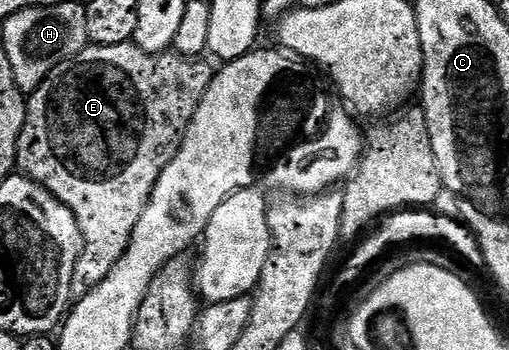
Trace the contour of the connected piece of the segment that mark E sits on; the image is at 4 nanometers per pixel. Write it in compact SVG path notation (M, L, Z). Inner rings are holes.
M129 41L119 45L91 44L84 51L80 51L80 55L60 63L60 67L53 69L48 75L48 79L44 79L44 83L40 83L37 91L29 94L26 102L24 127L20 131L18 140L16 169L19 174L31 177L36 183L43 185L55 199L64 203L64 207L68 207L68 211L72 211L72 215L76 215L76 223L82 232L82 253L78 257L74 272L72 293L75 298L83 297L88 291L92 291L92 287L100 284L108 275L108 271L112 271L112 267L116 267L120 255L124 255L124 251L132 239L132 231L136 227L136 223L140 223L140 217L144 215L144 211L148 207L150 196L160 179L162 169L168 167L168 163L172 163L172 159L178 154L178 148L182 146L182 140L192 123L192 117L196 115L196 109L200 107L200 99L204 99L215 72L215 66L210 66L206 59L187 59L181 53L173 51L145 53L139 45Z

